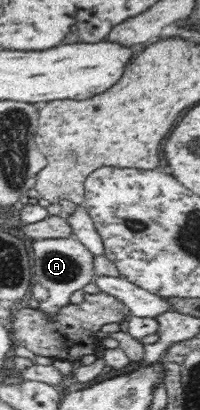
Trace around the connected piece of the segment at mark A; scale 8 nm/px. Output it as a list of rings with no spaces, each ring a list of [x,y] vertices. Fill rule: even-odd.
[[[74,237],[35,239],[32,243],[32,252],[34,252],[34,258],[31,260],[33,280],[48,289],[48,298],[39,304],[39,309],[46,314],[56,314],[60,308],[70,304],[72,293],[82,290],[96,277],[94,255]]]

